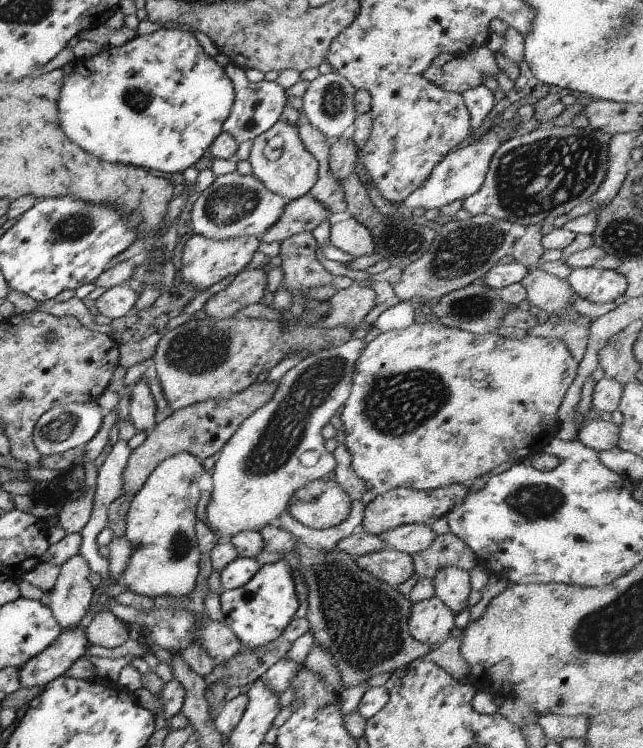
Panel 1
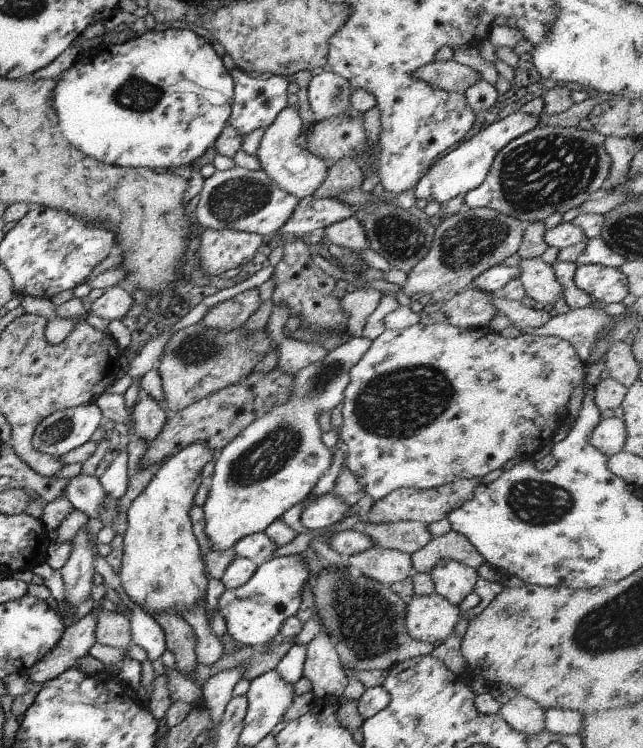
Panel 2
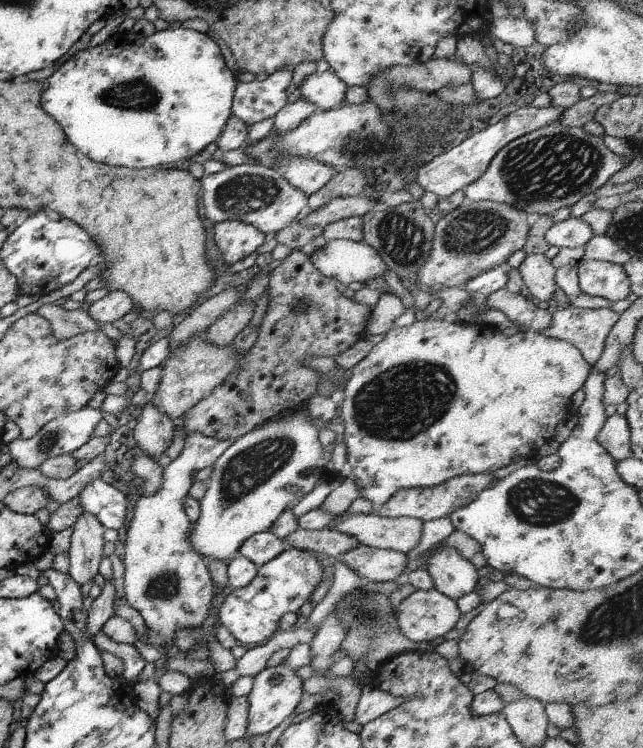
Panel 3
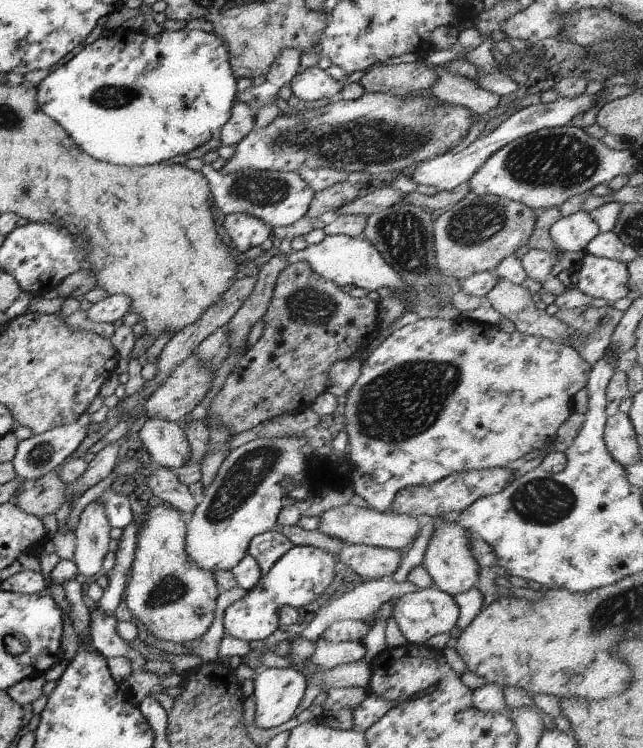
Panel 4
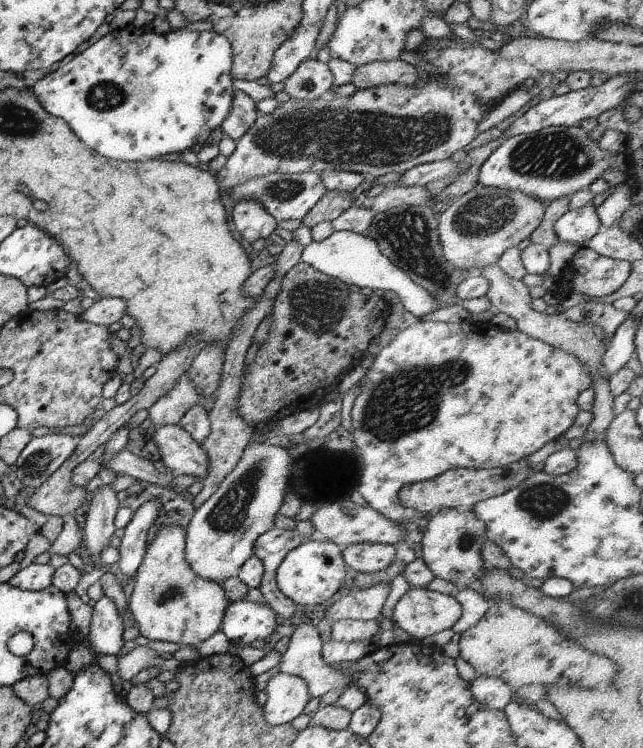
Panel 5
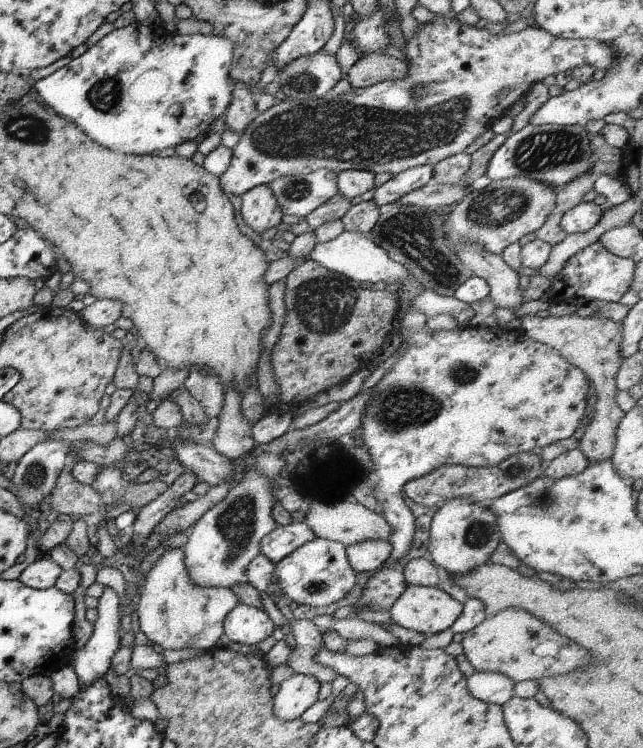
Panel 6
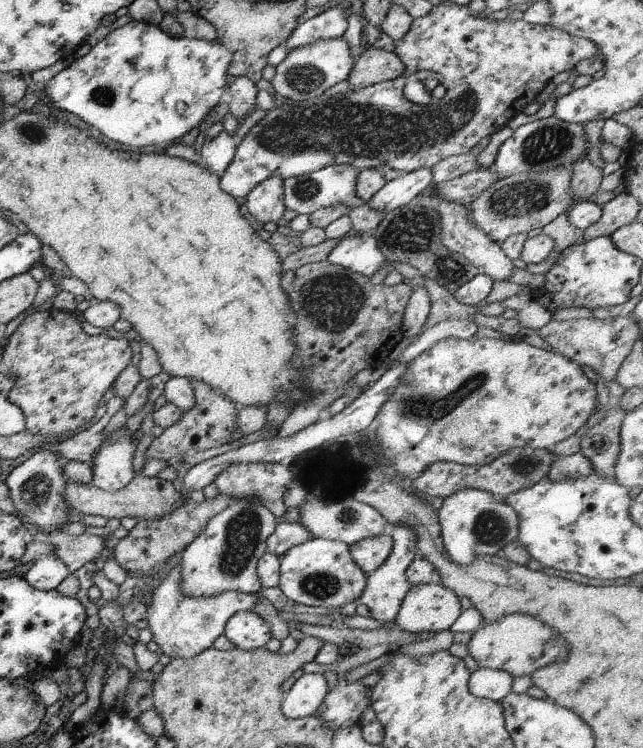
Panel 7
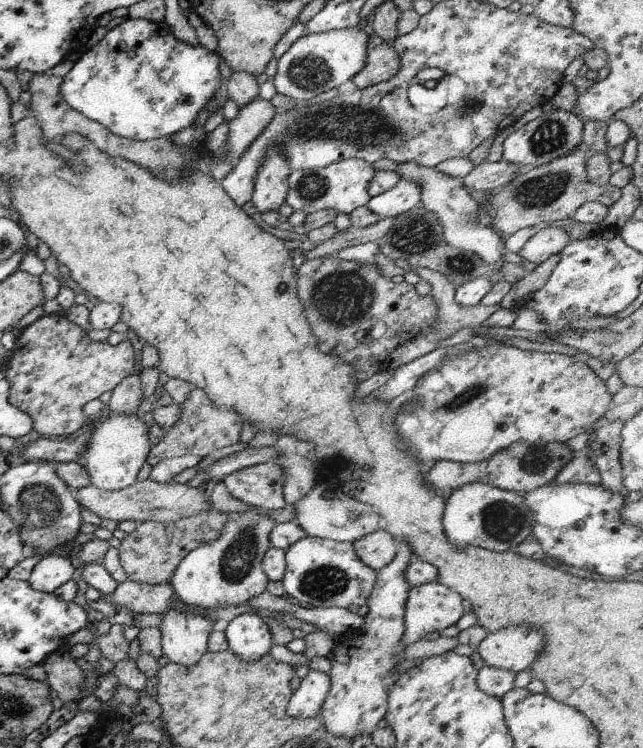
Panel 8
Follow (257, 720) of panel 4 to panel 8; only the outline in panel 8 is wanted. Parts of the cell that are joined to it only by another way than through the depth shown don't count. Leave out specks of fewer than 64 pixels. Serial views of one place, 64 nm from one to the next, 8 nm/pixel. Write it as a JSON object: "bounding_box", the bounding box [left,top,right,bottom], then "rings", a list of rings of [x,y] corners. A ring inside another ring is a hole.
{"bounding_box":[286,669,331,718],"rings":[[[310,669],[286,704],[288,717],[315,718],[319,716],[330,686],[331,680],[328,673]]]}

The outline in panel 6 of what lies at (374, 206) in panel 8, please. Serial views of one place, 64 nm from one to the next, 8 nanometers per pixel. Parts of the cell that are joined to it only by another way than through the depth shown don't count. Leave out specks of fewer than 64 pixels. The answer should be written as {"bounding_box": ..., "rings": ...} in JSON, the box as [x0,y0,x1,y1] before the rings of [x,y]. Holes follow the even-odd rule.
{"bounding_box":[372,165,434,209],"rings":[[[423,165],[394,175],[386,184],[374,189],[372,201],[380,209],[396,203],[409,193],[430,184],[433,173],[434,167]]]}

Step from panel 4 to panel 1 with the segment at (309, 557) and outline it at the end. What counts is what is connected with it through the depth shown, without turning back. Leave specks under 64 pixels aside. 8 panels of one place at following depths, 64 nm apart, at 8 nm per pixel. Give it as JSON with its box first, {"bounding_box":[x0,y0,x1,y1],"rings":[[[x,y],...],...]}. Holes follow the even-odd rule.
{"bounding_box":[220,560,299,648],"rings":[[[284,560],[261,565],[254,578],[244,586],[226,590],[220,596],[224,621],[242,644],[251,648],[262,647],[278,639],[284,628],[296,617],[299,608],[293,572]]]}

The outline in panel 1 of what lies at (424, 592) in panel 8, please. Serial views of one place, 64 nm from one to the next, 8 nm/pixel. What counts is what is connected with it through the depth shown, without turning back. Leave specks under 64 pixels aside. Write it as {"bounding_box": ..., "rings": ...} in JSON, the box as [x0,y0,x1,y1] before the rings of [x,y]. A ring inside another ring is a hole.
{"bounding_box":[408,597,456,648],"rings":[[[436,597],[414,603],[408,620],[409,634],[430,648],[440,646],[451,637],[456,617]]]}

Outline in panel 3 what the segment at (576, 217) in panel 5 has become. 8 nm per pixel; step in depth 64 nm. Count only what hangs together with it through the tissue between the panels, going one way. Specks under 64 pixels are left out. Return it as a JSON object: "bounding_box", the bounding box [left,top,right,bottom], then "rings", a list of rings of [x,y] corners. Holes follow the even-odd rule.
{"bounding_box":[546,218,594,248],"rings":[[[568,218],[558,222],[546,232],[546,241],[550,246],[561,248],[584,247],[594,237],[590,224],[580,218]]]}

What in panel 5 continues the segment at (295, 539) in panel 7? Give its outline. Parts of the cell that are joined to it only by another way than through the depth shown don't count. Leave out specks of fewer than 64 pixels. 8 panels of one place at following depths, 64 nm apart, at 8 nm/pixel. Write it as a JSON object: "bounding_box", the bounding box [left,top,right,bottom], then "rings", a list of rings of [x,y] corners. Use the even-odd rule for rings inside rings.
{"bounding_box":[254,519,315,620],"rings":[[[307,519],[298,521],[294,530],[280,530],[274,527],[256,538],[254,555],[264,564],[264,574],[262,574],[259,590],[276,616],[284,620],[292,619],[296,607],[290,598],[284,596],[277,588],[276,570],[286,554],[308,538],[315,539],[315,535],[314,524]]]}

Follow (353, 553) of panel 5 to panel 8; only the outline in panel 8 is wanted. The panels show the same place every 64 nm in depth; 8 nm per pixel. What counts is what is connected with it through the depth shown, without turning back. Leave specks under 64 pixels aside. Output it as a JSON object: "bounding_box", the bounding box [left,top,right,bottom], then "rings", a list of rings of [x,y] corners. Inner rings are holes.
{"bounding_box":[352,529,398,571],"rings":[[[380,529],[352,542],[352,548],[362,564],[378,571],[396,556],[397,544],[398,541],[390,533]]]}

